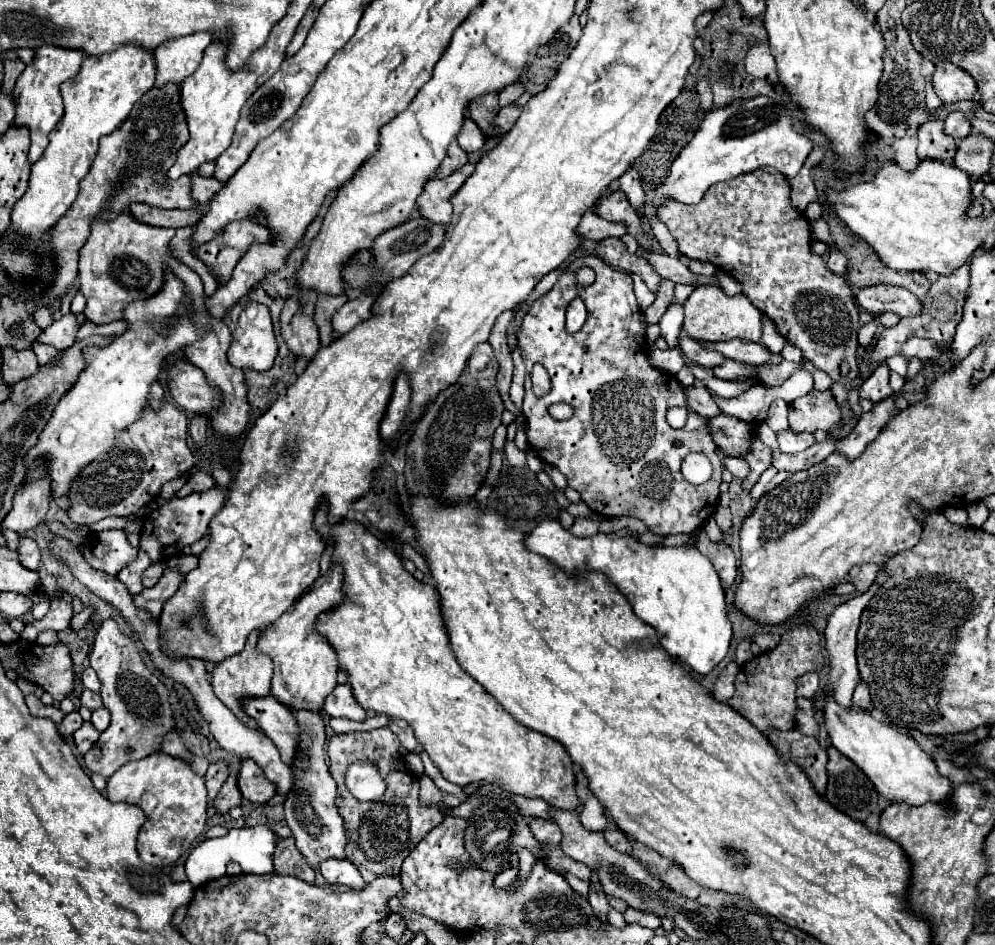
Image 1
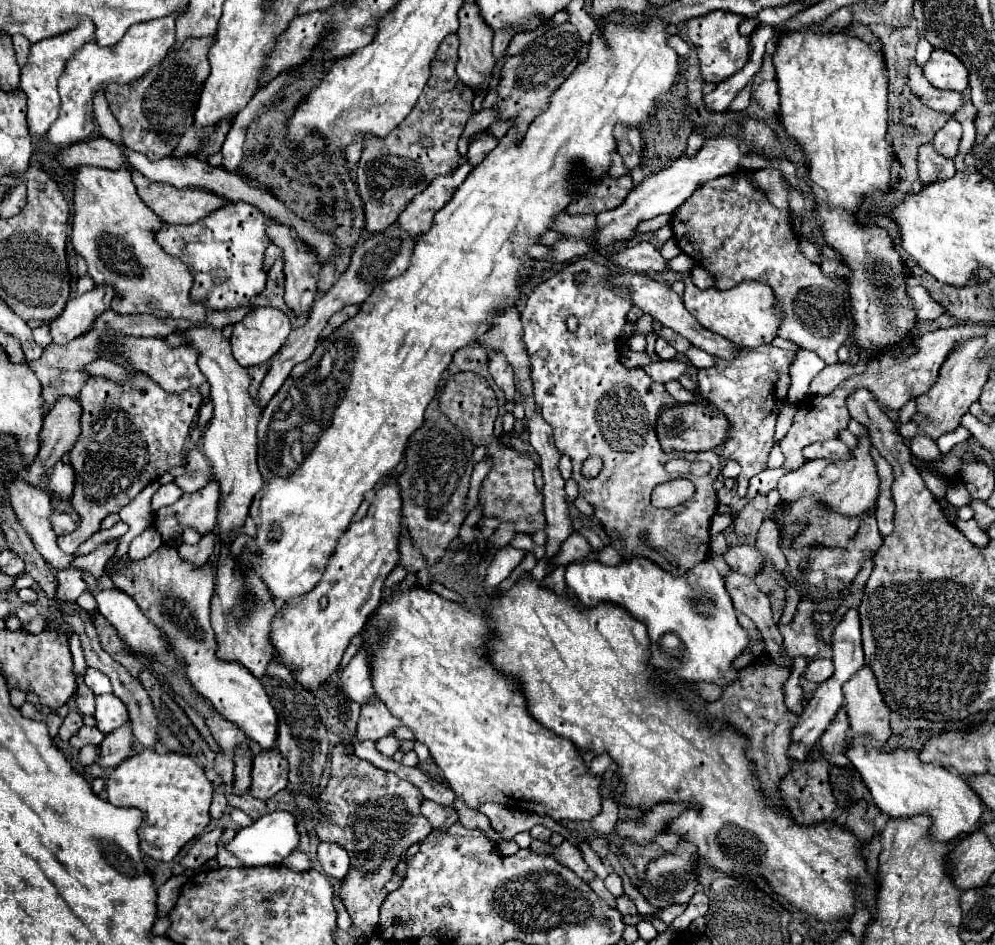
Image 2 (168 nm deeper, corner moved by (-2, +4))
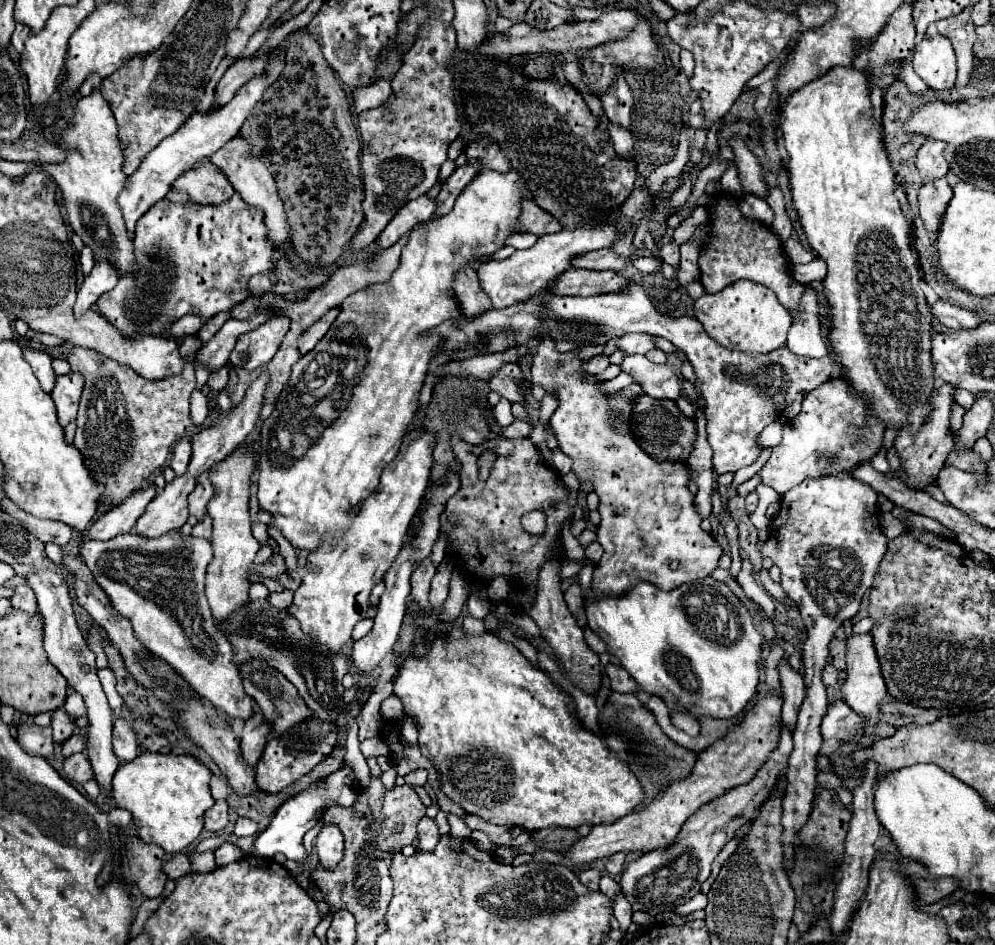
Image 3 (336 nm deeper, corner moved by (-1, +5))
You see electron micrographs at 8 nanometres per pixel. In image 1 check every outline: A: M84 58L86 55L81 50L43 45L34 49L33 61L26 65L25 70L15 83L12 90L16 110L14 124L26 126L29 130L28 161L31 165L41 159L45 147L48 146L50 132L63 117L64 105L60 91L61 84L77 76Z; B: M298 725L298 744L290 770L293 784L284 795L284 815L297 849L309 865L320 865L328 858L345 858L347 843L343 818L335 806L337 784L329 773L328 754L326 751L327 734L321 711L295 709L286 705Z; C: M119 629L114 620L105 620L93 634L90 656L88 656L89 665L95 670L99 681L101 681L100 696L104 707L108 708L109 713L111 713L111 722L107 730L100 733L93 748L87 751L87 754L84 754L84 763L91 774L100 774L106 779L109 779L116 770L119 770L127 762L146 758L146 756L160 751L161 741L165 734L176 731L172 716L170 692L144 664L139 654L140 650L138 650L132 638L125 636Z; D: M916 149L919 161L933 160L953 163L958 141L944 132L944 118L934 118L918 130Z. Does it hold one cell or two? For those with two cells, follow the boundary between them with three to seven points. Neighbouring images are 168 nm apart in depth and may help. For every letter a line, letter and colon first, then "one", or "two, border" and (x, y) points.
A: one
B: one
C: one
D: one

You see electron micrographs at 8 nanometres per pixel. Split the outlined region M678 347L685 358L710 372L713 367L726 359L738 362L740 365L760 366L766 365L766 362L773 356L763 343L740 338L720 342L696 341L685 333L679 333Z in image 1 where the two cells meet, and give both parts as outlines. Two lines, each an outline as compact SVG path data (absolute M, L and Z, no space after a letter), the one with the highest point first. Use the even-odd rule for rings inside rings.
M679 333L678 347L684 354L685 358L691 360L693 364L703 367L707 371L712 371L713 367L718 366L719 363L726 360L721 354L713 353L713 351L705 350L703 346L700 346L698 341L694 338L690 338L685 333Z
M740 338L720 342L699 340L698 343L705 350L721 354L722 357L738 362L740 365L766 365L766 362L773 356L773 353L763 343L746 341Z

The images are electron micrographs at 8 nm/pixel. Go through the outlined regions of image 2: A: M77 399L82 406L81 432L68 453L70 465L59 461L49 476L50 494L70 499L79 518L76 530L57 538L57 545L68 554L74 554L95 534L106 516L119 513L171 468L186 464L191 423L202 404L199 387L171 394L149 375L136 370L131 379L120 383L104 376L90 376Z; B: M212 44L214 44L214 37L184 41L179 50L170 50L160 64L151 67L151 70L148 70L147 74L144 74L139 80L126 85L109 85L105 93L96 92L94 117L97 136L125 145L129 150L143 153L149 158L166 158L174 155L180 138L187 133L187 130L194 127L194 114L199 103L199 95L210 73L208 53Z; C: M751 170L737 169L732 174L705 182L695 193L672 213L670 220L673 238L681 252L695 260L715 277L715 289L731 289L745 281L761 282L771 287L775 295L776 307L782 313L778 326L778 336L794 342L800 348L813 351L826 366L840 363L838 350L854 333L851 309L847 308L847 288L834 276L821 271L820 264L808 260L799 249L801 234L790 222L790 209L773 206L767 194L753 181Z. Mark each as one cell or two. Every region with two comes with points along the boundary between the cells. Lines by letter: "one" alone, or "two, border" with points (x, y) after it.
A: two, border (70, 465), (73, 471), (73, 488), (70, 499)
B: two, border (104, 93), (110, 111), (120, 126), (122, 144)
C: one

